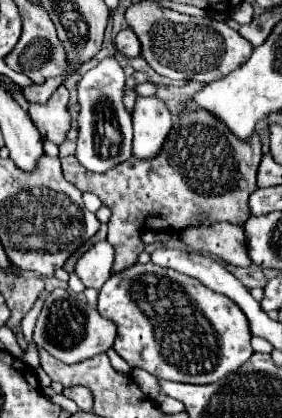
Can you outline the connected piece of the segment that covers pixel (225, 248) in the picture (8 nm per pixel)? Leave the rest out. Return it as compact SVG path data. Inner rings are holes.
M227 221L213 223L209 227L187 229L179 237L191 249L209 251L231 265L237 265L237 267L251 265L251 259L247 255L243 225L235 225L235 223L227 223Z

